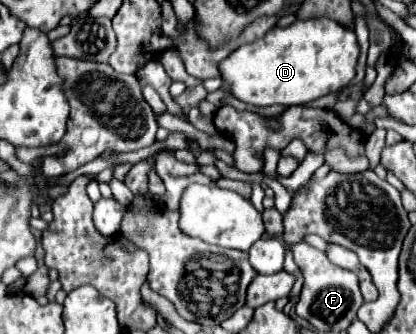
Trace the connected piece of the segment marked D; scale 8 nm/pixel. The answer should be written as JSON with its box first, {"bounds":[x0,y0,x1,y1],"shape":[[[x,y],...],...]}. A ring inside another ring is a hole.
{"bounds":[219,17,359,107],"shape":[[[317,17],[307,21],[297,19],[289,27],[273,27],[271,31],[267,31],[267,35],[255,39],[255,43],[239,45],[227,59],[219,63],[219,73],[221,73],[221,81],[229,87],[233,97],[237,97],[243,103],[259,105],[259,107],[279,103],[291,107],[291,105],[303,105],[315,101],[323,95],[343,89],[355,77],[357,57],[359,57],[359,45],[353,31],[339,27],[337,21],[327,17],[321,19]]]}

